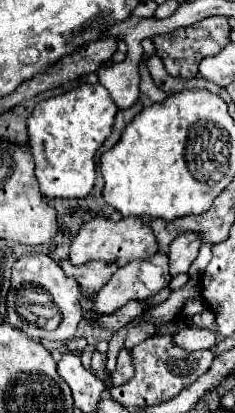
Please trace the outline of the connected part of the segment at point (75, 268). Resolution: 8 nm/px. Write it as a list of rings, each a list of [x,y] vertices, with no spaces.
[[[69,259],[61,261],[61,269],[67,277],[75,277],[83,289],[83,295],[81,295],[81,305],[85,309],[93,307],[93,299],[85,299],[85,293],[87,291],[93,291],[97,293],[109,279],[111,275],[117,271],[117,265],[113,263],[105,263],[105,261],[91,261],[91,263],[85,263],[85,265],[71,265]]]

